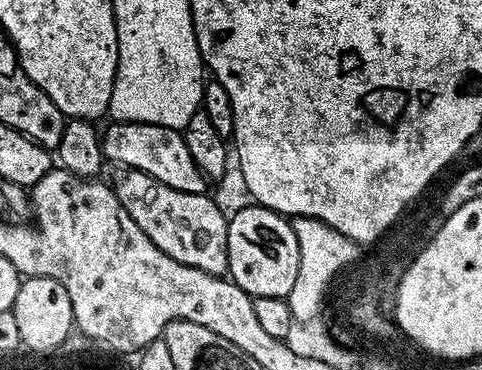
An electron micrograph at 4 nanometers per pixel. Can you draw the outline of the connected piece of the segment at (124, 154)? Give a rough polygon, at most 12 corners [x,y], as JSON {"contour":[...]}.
{"contour":[[113,122],[103,156],[184,192],[205,192],[184,135]]}

